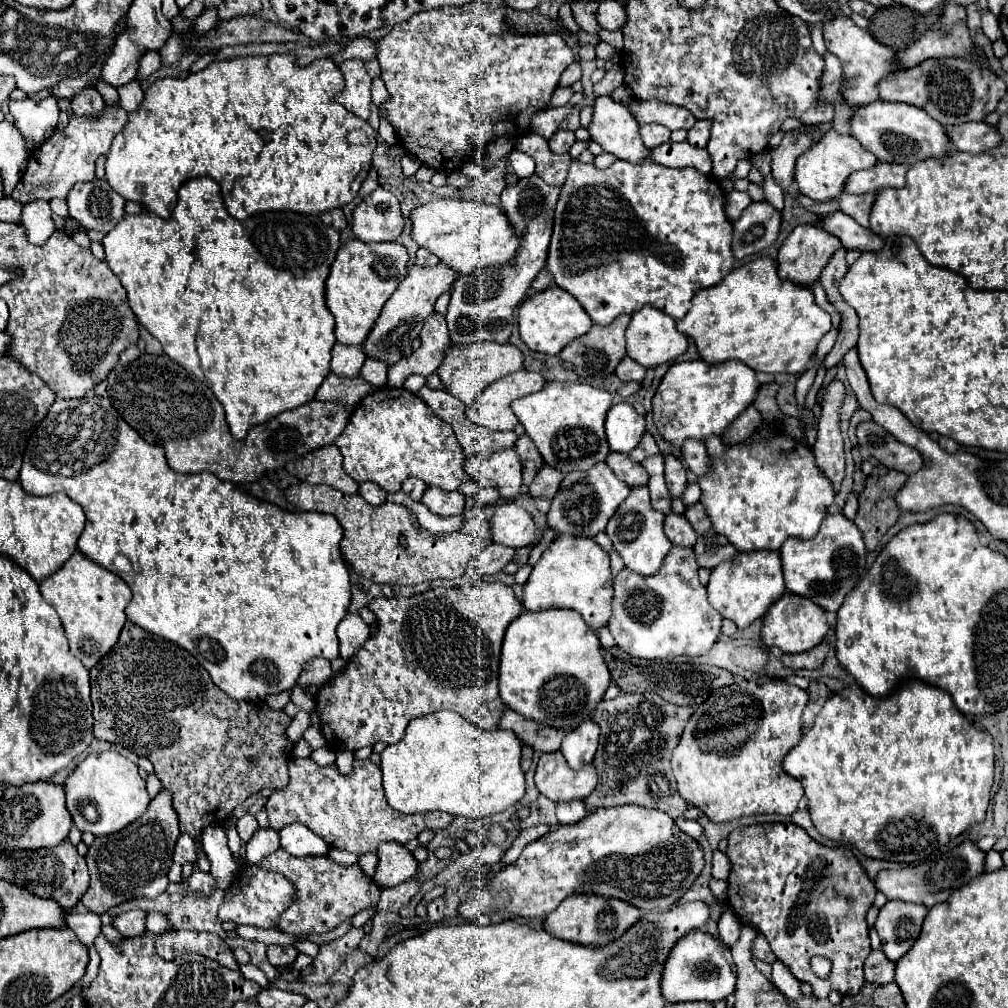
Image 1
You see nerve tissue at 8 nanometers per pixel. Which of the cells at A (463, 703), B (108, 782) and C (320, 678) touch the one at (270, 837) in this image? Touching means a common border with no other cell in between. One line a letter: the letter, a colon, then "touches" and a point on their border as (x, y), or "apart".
A: apart
B: apart
C: apart

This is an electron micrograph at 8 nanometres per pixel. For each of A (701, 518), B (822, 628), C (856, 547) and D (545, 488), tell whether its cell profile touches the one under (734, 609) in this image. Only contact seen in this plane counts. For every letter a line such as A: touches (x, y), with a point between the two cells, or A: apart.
A: touches (724, 561)
B: touches (772, 604)
C: touches (782, 571)
D: apart

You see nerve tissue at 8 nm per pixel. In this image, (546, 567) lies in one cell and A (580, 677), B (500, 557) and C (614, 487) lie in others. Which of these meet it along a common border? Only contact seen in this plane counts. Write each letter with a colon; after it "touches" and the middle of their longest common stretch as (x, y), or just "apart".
A: touches (566, 608)
B: apart
C: touches (575, 535)

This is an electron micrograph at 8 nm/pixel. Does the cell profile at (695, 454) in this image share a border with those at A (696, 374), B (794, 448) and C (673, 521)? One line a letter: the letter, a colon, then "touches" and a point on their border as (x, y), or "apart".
A: touches (692, 439)
B: touches (708, 470)
C: apart

